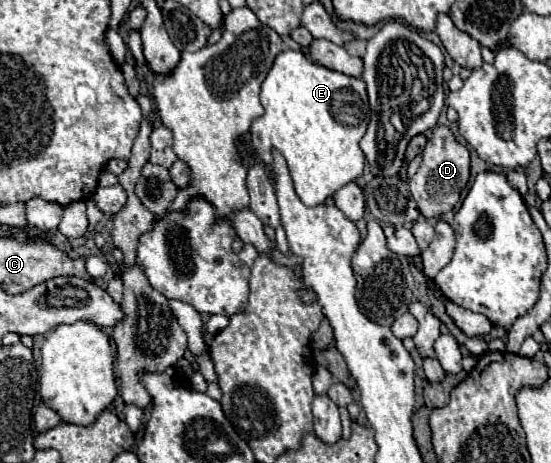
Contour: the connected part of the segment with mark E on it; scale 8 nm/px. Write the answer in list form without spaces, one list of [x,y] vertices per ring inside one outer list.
[[[282,51],[260,91],[264,115],[250,127],[250,139],[262,163],[270,165],[272,149],[280,151],[296,183],[296,193],[308,207],[324,203],[336,189],[356,181],[366,159],[358,147],[370,121],[366,85],[362,79],[330,71],[308,61],[298,51]]]

